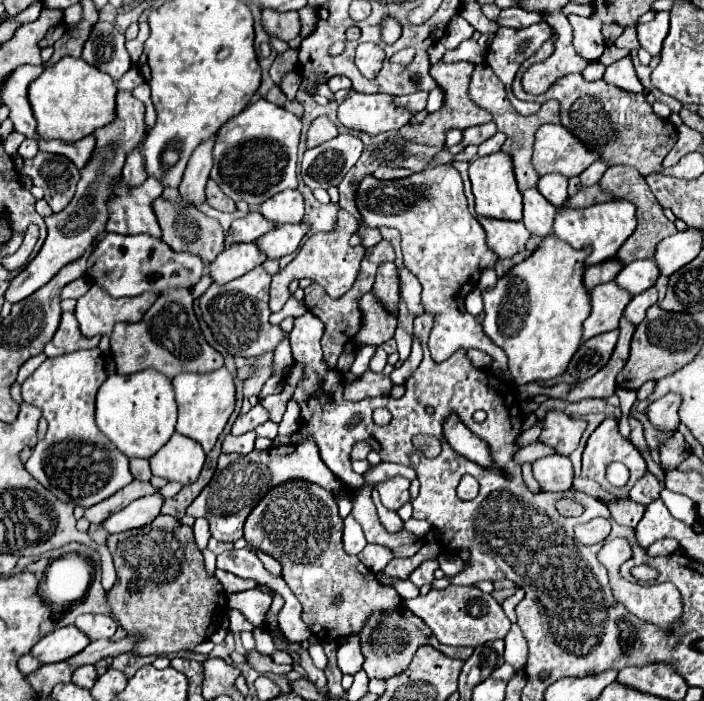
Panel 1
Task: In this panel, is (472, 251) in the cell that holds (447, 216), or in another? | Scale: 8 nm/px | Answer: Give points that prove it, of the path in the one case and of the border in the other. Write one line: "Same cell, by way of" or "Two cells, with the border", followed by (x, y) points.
Same cell, by way of (451, 239)

